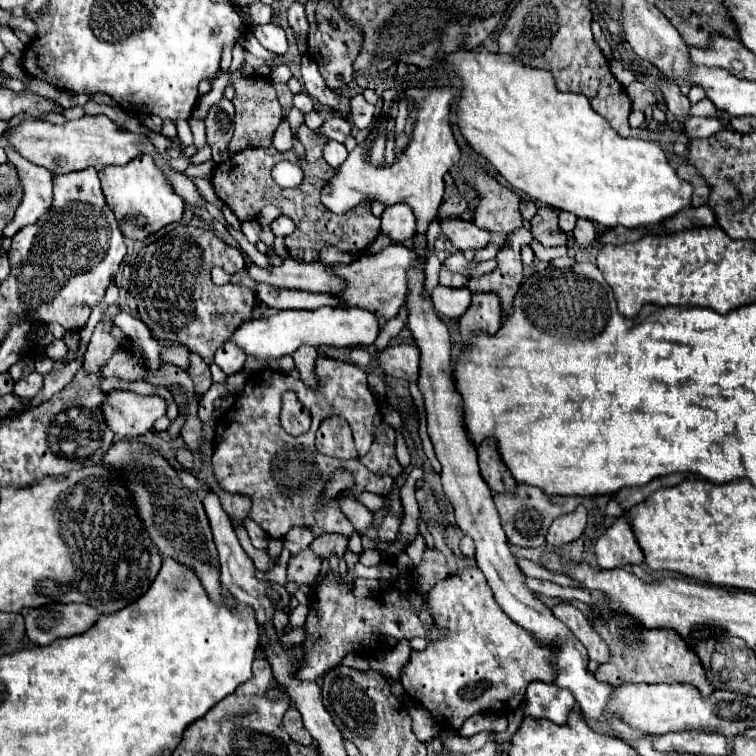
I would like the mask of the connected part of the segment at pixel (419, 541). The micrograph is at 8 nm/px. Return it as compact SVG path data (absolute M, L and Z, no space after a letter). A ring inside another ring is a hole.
M419 534L417 538L407 546L406 553L412 560L412 564L417 566L421 560L424 553L424 549L426 548L426 542L424 537Z

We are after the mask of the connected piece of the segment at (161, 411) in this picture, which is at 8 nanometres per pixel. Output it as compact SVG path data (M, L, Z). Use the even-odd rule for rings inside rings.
M110 391L104 401L104 419L118 437L142 437L152 431L156 419L166 415L166 399L154 395L138 395L134 391Z

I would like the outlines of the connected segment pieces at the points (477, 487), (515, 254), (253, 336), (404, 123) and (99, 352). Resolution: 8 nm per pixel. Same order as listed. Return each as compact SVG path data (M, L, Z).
M410 269L408 271L408 281L410 281L410 293L406 299L408 307L408 327L416 339L416 345L420 347L422 353L422 363L420 363L420 379L418 387L424 395L424 405L428 413L428 435L432 439L436 457L442 465L440 477L444 485L444 495L448 497L450 505L454 507L456 523L464 531L464 535L472 537L476 543L476 561L482 573L486 575L488 583L492 585L492 591L496 595L496 601L504 609L504 613L516 621L520 627L536 635L536 639L542 639L542 643L554 645L556 647L556 667L558 667L558 677L556 685L570 689L572 695L576 697L582 713L586 719L600 721L608 725L614 735L628 745L634 745L640 739L650 739L654 741L654 735L636 731L634 727L626 725L620 715L608 715L606 707L610 703L610 697L614 693L614 687L608 683L600 683L590 671L588 671L588 653L584 645L564 627L560 619L552 615L552 611L524 587L524 575L516 565L516 557L508 549L508 539L506 533L500 525L500 515L498 509L492 501L492 491L488 483L482 479L480 469L478 469L478 455L476 447L472 445L472 439L466 431L464 425L464 409L462 409L462 395L456 391L454 377L452 377L452 363L450 363L450 335L448 327L442 323L442 319L436 315L432 301L422 297L424 291L424 273L420 269Z
M520 227L512 235L508 235L500 255L496 257L498 267L482 277L472 277L468 281L468 289L472 293L486 293L492 291L498 295L500 305L502 305L502 321L512 313L512 301L520 291L524 273L522 273L522 259L520 259L520 249L522 245L530 245L534 235L526 229Z
M320 307L314 311L278 311L276 315L244 321L228 339L236 343L246 355L252 355L262 367L268 367L268 359L280 359L286 353L294 353L304 345L330 345L330 347L356 347L374 344L380 332L374 313L360 307Z
M392 87L382 93L382 113L374 123L370 137L358 145L348 159L340 165L336 177L324 187L322 203L332 209L334 213L346 213L356 207L364 199L382 201L386 205L392 203L406 203L412 207L416 221L418 221L418 235L414 237L414 251L418 257L424 257L426 249L426 229L428 223L436 217L438 207L444 199L444 175L450 171L452 165L460 161L460 147L454 139L452 125L450 125L450 107L456 95L454 87Z
M110 305L106 307L106 311L102 313L100 323L94 329L94 335L90 339L90 345L84 353L84 369L88 373L98 373L100 367L112 357L112 353L118 347L118 341L112 337L112 327L114 321L112 317L116 317L120 313L120 305Z

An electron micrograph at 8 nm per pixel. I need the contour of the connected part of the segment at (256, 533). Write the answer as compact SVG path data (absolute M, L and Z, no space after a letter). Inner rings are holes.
M246 517L244 527L246 528L248 535L256 549L267 549L270 538L254 521Z

